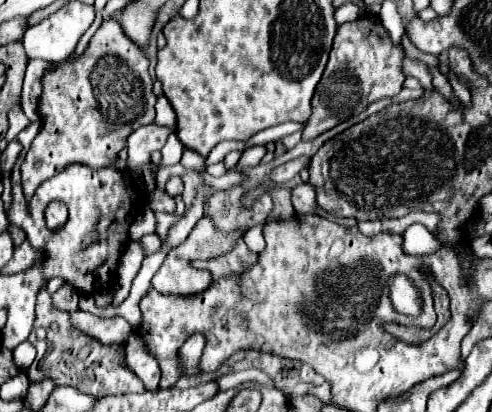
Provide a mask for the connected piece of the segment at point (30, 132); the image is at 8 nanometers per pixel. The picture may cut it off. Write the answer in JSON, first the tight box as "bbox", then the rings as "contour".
{"bbox":[19,122,41,144],"contour":[[[33,122],[33,124],[29,124],[21,134],[19,134],[19,142],[21,144],[31,144],[33,142],[33,138],[39,134],[39,130],[41,130],[41,122]]]}

